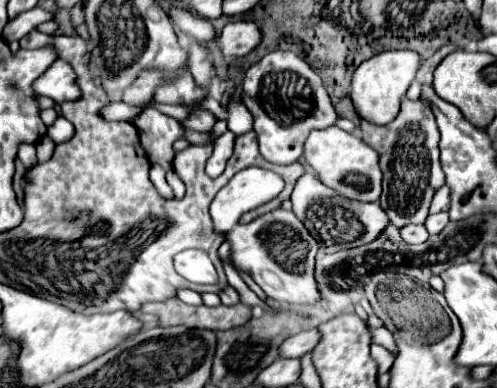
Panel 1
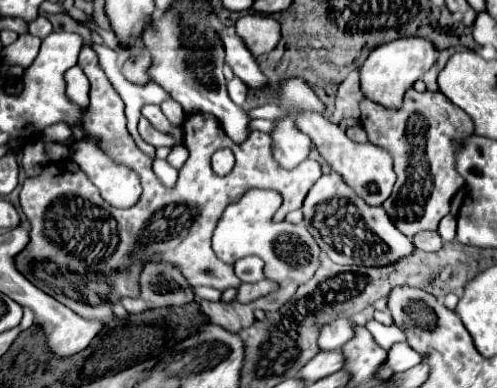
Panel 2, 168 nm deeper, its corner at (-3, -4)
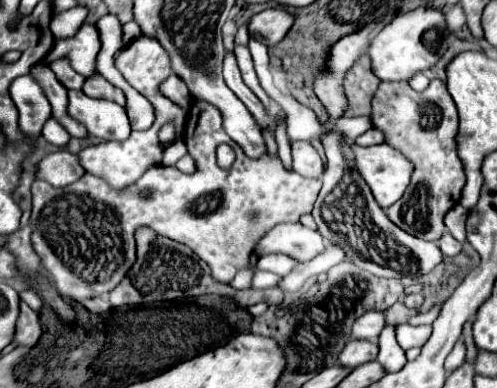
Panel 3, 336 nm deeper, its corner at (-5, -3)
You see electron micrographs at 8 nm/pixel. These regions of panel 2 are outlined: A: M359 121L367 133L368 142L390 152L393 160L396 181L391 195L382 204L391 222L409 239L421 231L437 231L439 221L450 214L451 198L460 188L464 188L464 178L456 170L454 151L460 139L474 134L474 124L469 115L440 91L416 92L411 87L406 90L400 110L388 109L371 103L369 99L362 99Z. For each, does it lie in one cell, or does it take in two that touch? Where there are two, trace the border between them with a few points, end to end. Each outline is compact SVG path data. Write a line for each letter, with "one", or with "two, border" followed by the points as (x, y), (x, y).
A: one

